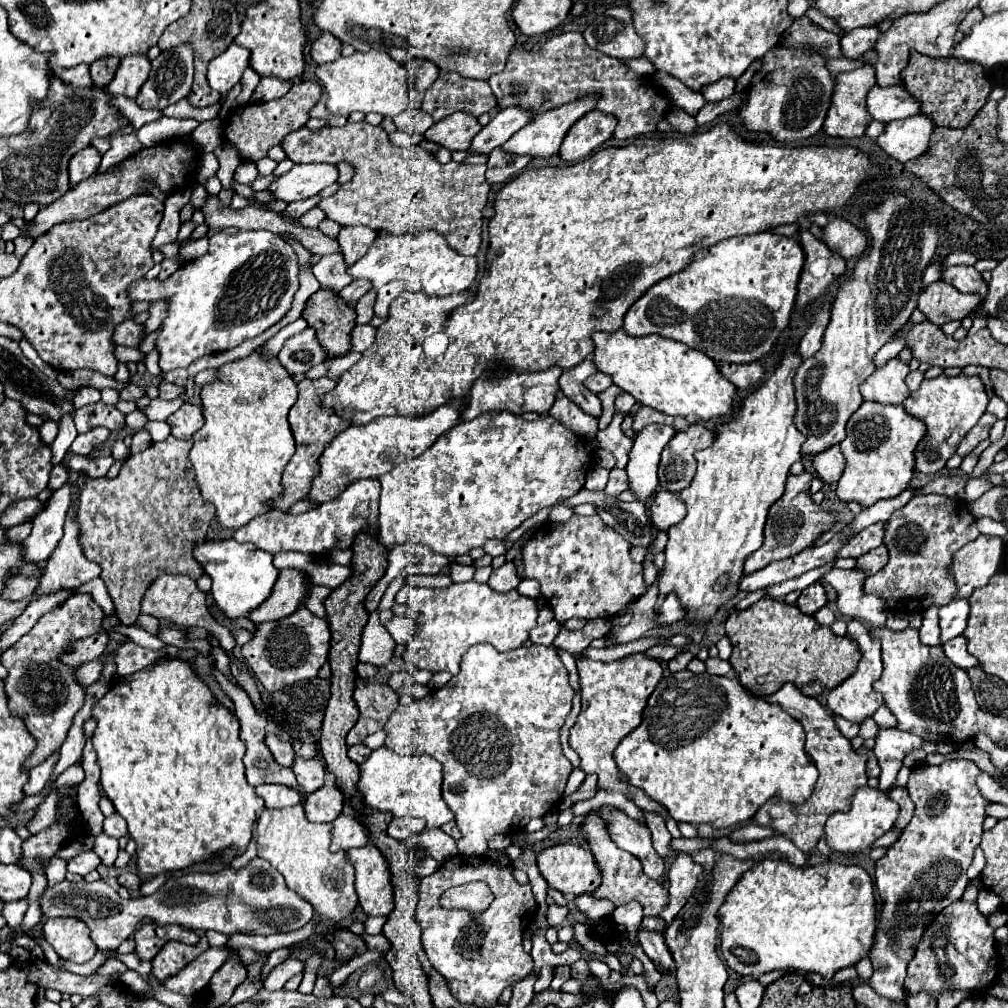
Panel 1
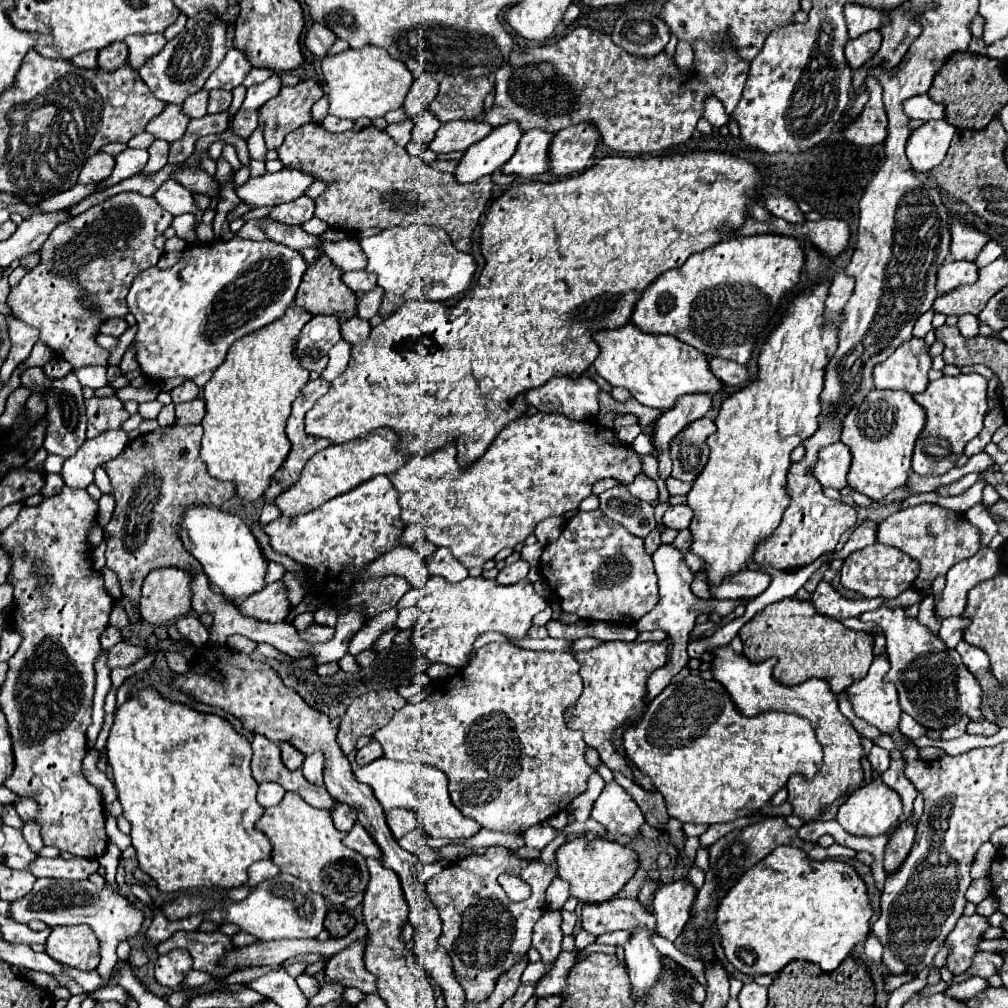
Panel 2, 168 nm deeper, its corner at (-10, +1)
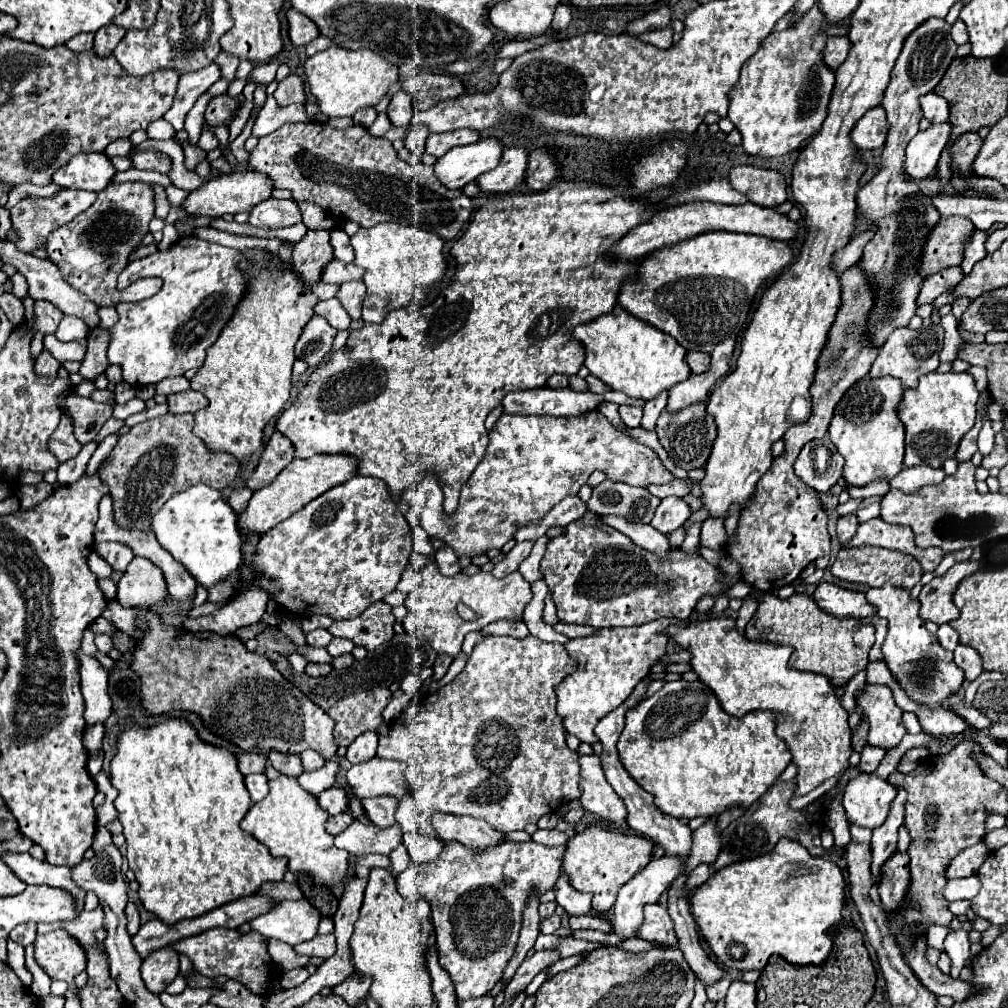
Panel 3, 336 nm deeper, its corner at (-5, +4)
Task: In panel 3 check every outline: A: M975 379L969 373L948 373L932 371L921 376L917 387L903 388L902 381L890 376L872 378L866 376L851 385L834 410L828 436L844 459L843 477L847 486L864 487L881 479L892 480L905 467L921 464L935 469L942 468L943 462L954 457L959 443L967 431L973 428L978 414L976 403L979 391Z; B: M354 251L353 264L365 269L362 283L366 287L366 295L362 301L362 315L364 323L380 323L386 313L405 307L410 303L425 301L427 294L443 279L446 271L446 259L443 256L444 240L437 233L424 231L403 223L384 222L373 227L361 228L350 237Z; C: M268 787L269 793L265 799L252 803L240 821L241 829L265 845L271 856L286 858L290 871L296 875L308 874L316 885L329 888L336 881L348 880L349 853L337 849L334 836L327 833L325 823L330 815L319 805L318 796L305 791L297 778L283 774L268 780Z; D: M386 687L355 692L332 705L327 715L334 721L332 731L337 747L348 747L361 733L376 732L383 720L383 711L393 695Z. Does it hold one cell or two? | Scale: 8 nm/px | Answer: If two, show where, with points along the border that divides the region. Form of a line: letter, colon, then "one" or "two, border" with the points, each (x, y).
A: two, border (904, 388), (897, 405), (897, 416), (905, 432), (903, 441), (904, 465)
B: one
C: one
D: one

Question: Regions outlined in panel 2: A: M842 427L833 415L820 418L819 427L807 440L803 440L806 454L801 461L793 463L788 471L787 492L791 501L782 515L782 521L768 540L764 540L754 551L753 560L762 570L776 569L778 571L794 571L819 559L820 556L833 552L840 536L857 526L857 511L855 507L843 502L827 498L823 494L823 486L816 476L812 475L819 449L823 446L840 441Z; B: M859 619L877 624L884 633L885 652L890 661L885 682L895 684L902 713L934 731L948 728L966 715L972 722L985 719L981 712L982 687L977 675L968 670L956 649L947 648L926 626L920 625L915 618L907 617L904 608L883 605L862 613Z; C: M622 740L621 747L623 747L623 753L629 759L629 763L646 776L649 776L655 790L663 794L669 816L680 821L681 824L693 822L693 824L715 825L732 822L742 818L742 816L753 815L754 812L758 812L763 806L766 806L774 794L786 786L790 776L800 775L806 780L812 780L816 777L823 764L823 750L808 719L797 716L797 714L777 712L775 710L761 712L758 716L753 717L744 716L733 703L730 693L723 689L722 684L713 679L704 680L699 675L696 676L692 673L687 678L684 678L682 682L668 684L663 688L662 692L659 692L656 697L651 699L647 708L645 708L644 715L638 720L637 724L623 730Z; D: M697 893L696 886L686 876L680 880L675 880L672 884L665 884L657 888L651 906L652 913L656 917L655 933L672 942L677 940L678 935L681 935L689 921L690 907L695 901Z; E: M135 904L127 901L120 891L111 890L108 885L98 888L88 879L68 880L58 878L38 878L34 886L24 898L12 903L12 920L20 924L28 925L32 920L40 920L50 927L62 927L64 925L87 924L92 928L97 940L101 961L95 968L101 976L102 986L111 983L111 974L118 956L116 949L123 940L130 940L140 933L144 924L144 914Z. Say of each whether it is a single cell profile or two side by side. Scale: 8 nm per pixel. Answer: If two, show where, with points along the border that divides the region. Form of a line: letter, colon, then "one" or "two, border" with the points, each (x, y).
A: one
B: one
C: one
D: one
E: one

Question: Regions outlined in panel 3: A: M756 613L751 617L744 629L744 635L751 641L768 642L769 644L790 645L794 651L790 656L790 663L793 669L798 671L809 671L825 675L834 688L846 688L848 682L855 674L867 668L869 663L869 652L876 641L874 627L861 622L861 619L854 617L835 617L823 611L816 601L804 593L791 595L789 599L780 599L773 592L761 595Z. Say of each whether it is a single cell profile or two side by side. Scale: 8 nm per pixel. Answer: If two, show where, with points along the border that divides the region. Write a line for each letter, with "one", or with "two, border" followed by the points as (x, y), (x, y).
A: one

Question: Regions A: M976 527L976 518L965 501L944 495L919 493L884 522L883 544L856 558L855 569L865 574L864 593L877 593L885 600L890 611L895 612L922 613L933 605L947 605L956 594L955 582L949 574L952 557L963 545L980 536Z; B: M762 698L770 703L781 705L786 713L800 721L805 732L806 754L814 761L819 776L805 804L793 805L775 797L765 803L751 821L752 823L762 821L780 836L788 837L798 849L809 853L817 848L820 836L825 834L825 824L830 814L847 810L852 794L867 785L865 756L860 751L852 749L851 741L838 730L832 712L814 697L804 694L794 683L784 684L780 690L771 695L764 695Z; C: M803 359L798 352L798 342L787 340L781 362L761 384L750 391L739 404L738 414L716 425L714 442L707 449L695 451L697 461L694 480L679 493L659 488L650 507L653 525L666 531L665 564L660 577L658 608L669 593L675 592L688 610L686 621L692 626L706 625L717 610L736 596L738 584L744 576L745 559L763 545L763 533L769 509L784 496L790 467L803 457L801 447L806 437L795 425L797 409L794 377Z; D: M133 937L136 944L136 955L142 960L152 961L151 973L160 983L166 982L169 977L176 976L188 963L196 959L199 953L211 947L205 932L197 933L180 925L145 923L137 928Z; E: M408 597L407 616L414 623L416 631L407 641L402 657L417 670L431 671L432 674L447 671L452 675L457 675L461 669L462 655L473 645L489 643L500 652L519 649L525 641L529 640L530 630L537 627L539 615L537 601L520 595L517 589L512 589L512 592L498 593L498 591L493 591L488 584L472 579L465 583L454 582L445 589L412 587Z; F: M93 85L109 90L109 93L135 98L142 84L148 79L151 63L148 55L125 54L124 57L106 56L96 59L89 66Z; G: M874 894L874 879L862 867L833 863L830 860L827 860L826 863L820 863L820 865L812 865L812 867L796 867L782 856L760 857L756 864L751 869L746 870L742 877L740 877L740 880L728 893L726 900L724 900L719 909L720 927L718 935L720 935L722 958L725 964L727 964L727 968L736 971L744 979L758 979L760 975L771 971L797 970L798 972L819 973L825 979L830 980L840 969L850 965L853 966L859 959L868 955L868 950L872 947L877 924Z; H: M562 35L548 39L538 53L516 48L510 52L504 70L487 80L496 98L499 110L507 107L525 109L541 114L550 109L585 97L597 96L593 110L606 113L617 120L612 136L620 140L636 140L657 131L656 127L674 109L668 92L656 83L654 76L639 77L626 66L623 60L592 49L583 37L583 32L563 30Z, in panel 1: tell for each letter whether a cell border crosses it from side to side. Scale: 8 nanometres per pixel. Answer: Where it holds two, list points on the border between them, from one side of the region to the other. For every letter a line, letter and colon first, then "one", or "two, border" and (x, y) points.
A: two, border (882, 544), (887, 548), (888, 560), (880, 570), (865, 578)
B: one
C: two, border (679, 494), (679, 498), (685, 505), (685, 515), (667, 532)
D: two, border (199, 933), (195, 944), (170, 940), (159, 949), (151, 960)
E: one
F: two, border (120, 58), (117, 69), (106, 85), (107, 87)
G: one
H: one

